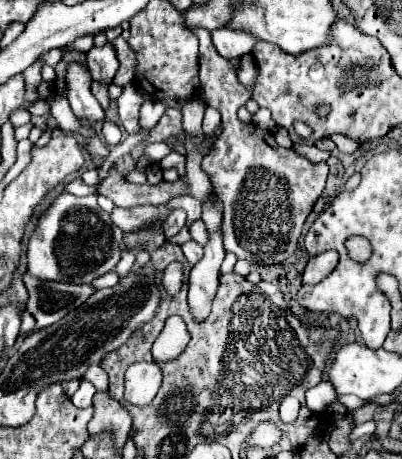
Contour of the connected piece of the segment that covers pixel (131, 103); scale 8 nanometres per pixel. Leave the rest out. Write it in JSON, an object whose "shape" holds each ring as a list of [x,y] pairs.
{"shape":[[[134,82],[124,86],[122,96],[118,98],[118,114],[120,114],[122,126],[126,128],[128,134],[134,134],[140,130],[140,106],[142,106],[142,90],[138,90],[138,86],[134,86]]]}

